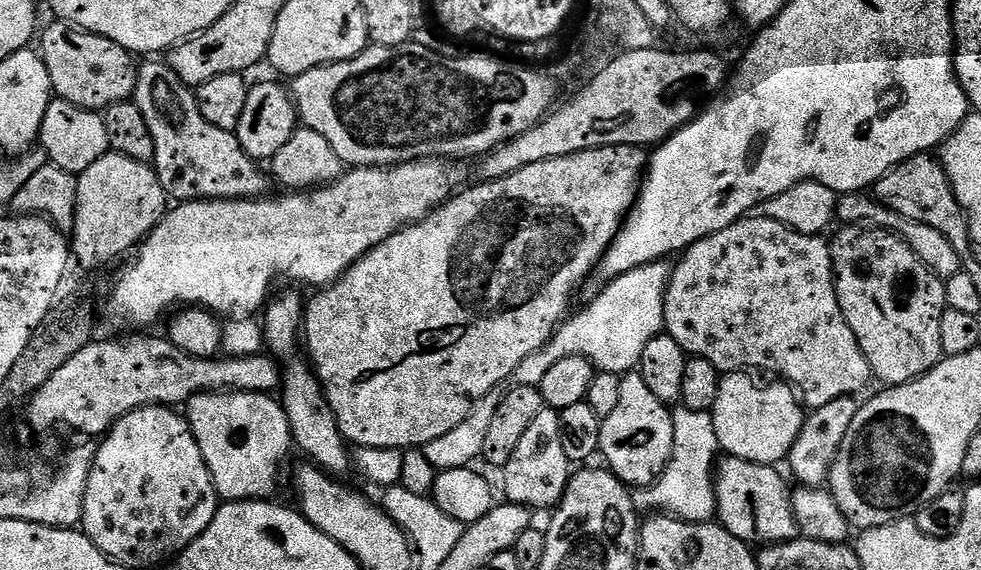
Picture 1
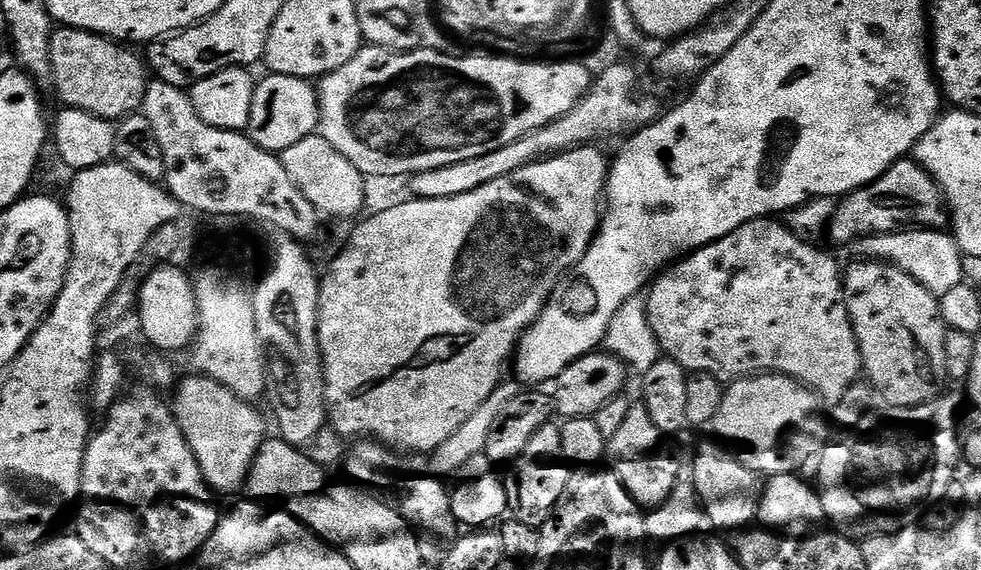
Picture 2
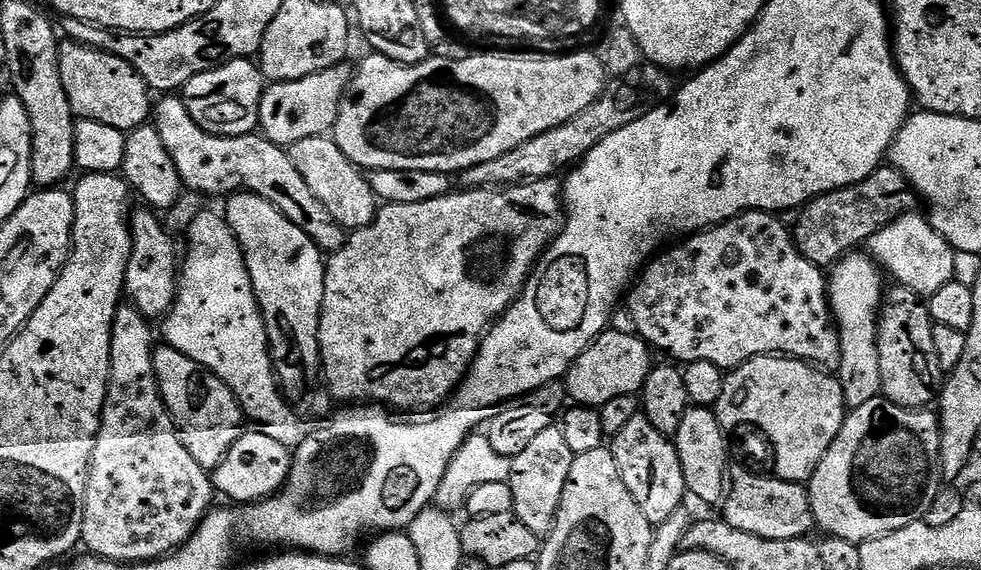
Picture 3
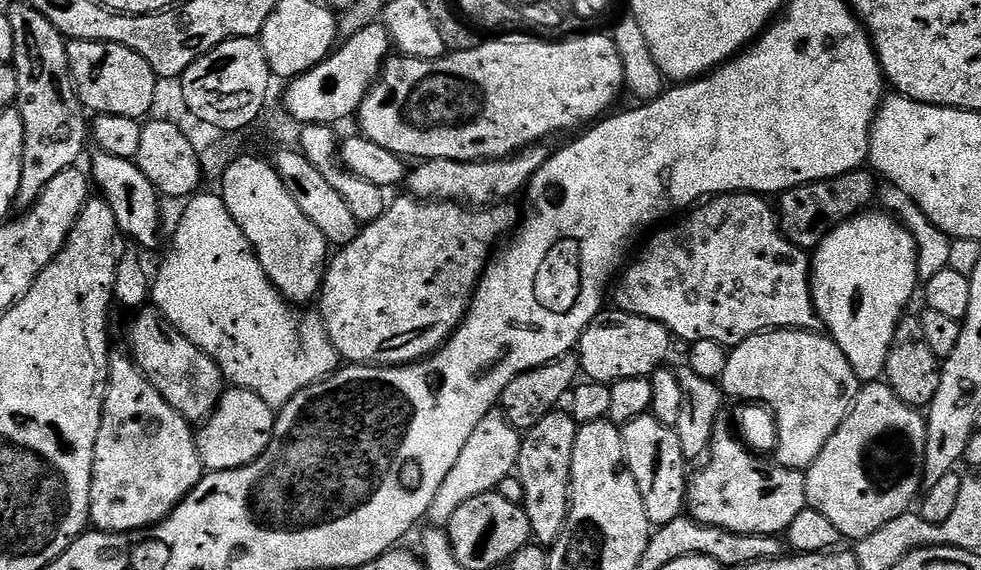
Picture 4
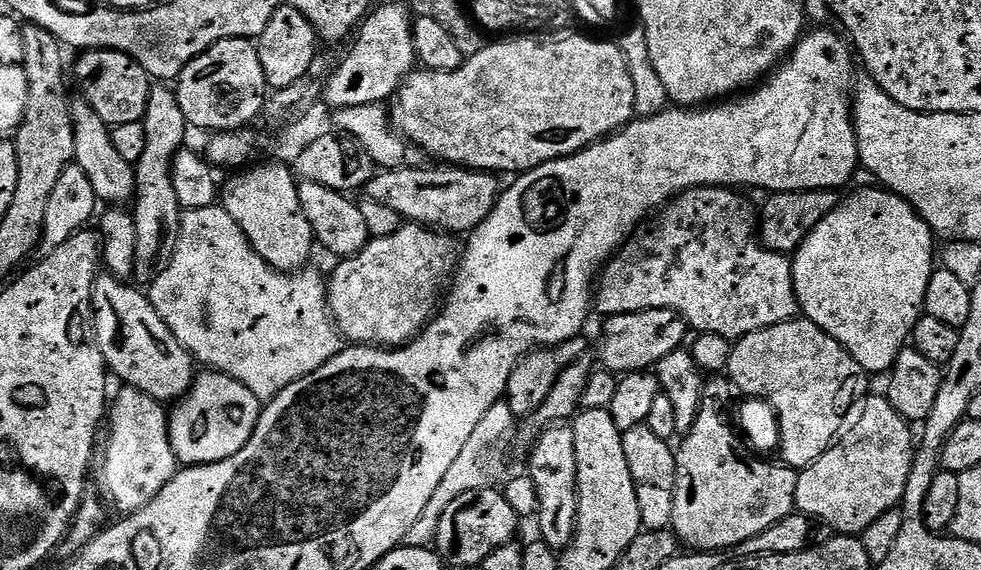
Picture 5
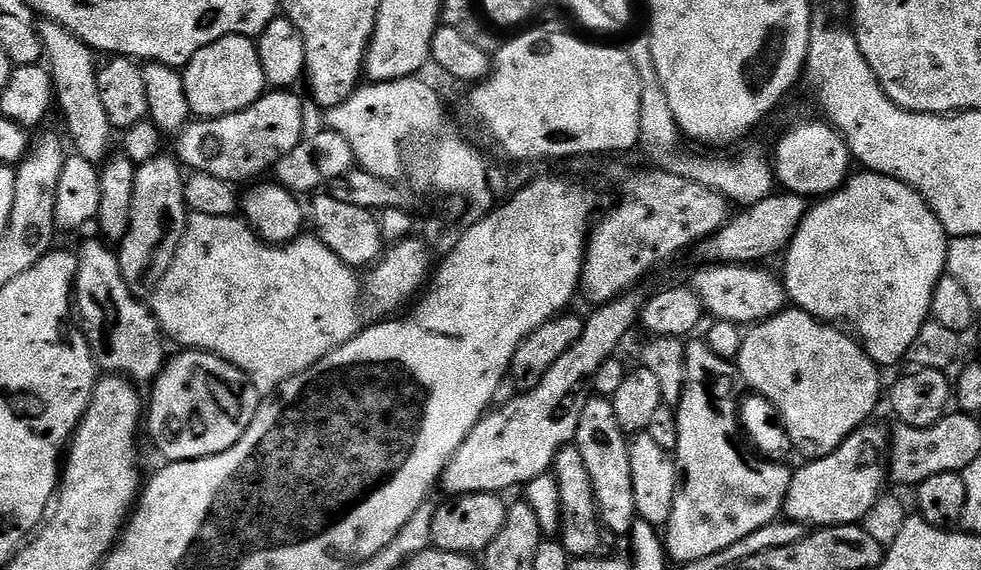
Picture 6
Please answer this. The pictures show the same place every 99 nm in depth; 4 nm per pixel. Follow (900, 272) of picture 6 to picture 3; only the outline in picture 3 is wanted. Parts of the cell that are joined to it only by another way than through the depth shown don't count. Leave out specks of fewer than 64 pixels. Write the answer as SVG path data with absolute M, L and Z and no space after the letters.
M856 250L836 261L827 277L828 303L832 305L832 318L840 332L838 379L844 391L844 403L849 409L866 406L866 402L877 399L882 393L876 325L886 300L886 287L880 274L880 264L872 256Z

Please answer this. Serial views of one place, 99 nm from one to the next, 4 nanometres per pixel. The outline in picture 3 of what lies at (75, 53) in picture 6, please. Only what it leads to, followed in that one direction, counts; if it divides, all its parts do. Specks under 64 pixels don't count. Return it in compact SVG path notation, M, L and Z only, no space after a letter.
M147 206L133 211L128 217L128 228L132 231L132 253L126 266L124 296L150 322L159 321L172 311L176 300L178 273L181 271L181 257L176 257L176 244L170 233L164 229L157 213Z

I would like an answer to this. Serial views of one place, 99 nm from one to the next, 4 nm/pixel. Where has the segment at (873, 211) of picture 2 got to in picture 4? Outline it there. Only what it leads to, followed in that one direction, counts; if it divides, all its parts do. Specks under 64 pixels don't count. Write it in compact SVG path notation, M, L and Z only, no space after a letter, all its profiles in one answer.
M861 170L842 174L833 180L819 180L813 184L803 184L788 192L779 193L778 219L780 230L795 248L814 250L828 237L828 233L840 224L859 216L876 200L878 180L871 171Z

